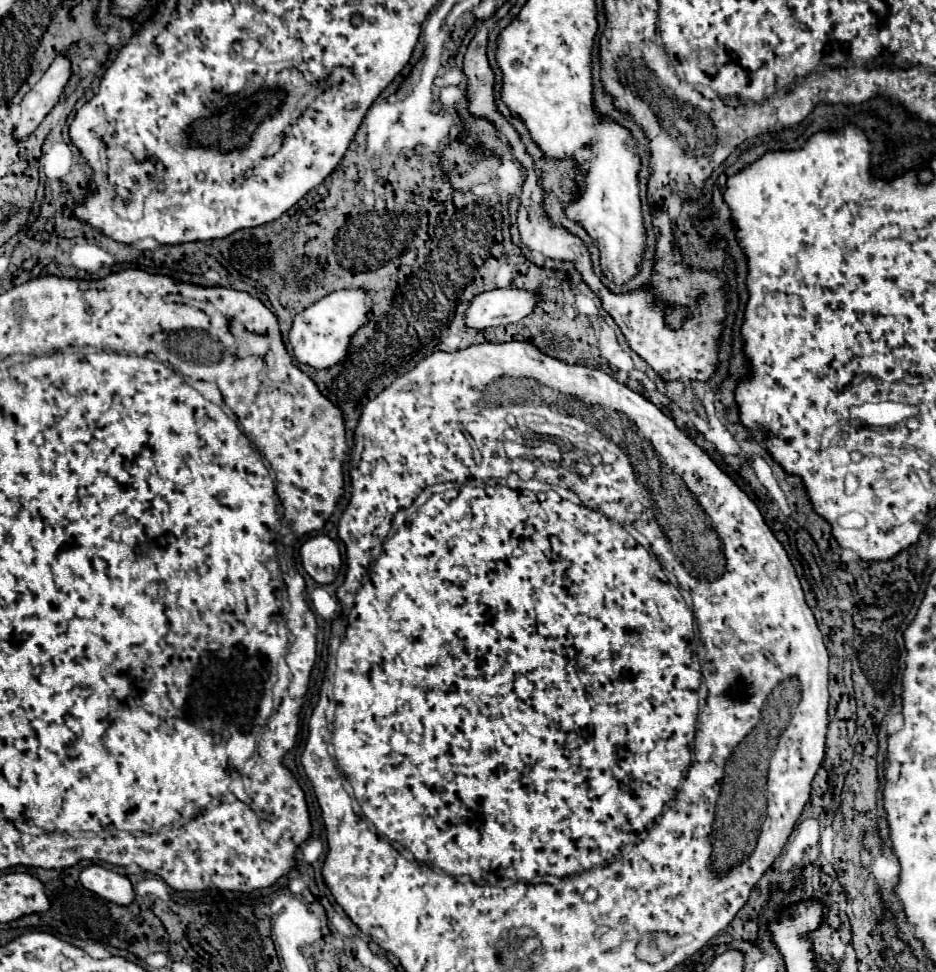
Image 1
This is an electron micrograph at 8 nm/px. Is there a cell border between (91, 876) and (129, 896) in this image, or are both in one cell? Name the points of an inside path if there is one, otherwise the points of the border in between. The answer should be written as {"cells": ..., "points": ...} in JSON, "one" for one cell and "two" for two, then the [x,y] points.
{"cells":"one","points":[[100,890]]}

